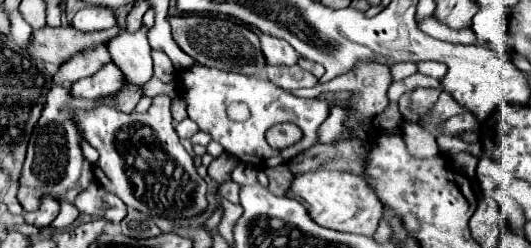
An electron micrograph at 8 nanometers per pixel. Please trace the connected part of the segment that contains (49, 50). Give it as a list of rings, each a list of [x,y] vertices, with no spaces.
[[[61,26],[61,28],[41,28],[33,32],[31,52],[39,56],[43,62],[51,62],[59,68],[67,58],[81,50],[89,50],[89,46],[97,44],[109,44],[115,36],[119,36],[123,30],[121,26],[103,30],[103,32],[91,32],[83,34],[79,30],[73,30],[73,26]]]

